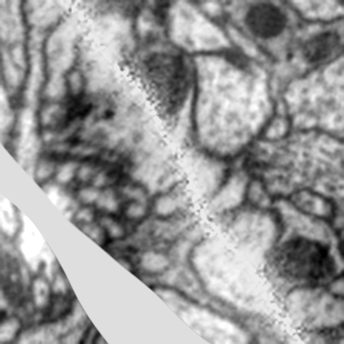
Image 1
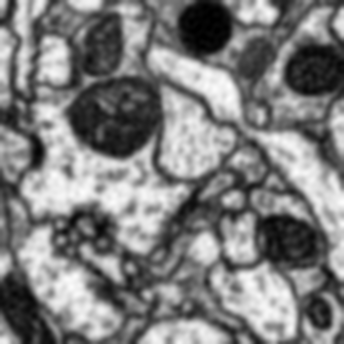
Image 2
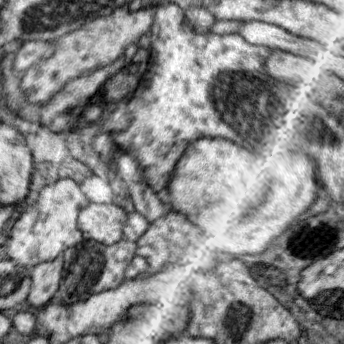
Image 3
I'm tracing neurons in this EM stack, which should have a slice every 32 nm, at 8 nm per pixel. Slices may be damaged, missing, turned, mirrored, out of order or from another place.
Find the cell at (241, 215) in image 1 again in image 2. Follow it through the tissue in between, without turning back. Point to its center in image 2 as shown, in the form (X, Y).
(238, 229)

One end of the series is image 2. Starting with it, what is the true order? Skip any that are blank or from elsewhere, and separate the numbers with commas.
2, 3, 1

